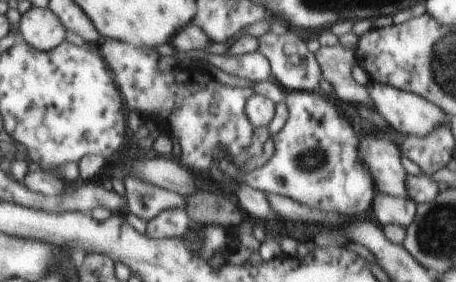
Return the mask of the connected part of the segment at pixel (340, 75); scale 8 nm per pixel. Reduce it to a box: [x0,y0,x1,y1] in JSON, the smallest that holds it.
[313,43,357,105]

